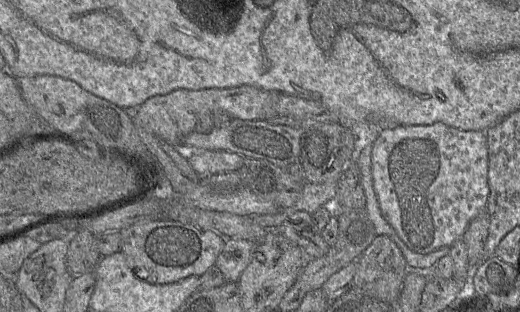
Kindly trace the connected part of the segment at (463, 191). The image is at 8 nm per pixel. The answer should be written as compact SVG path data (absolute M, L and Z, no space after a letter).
M442 122L389 128L373 143L371 163L381 213L416 253L450 247L463 237L469 223L486 211L490 189L483 131L464 131Z

